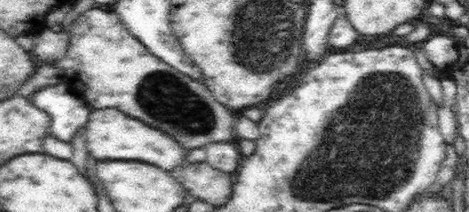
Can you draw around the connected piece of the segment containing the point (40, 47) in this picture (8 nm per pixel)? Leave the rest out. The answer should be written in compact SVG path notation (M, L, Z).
M43 28L40 32L33 35L33 57L39 60L60 58L68 50L72 30L54 32L50 28Z

